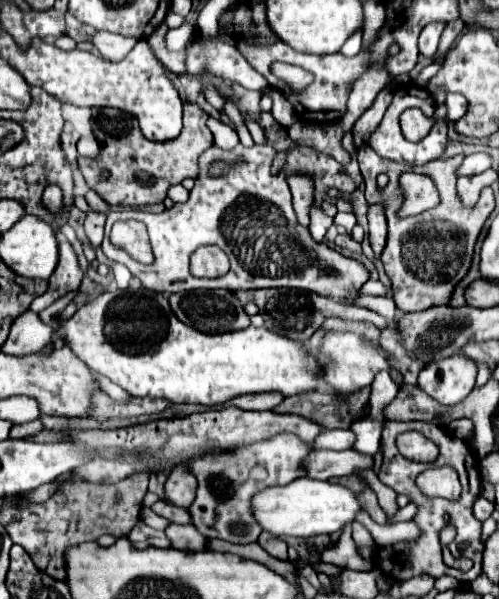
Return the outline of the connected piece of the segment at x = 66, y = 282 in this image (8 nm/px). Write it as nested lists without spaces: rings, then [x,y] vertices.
[[[60,238],[60,262],[54,270],[54,274],[50,276],[50,288],[48,292],[44,292],[40,298],[36,298],[30,306],[32,312],[42,312],[44,308],[48,308],[50,304],[54,304],[58,298],[66,296],[68,292],[76,292],[80,288],[80,282],[84,278],[84,270],[78,264],[76,252],[72,250],[68,240]]]

